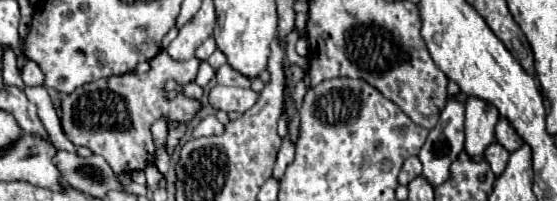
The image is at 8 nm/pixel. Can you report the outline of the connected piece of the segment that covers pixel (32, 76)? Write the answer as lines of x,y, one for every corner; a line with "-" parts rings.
27,61
27,65
21,71
21,77
23,77
23,81
25,81
27,87
43,85
43,71
39,69
39,65
35,61

